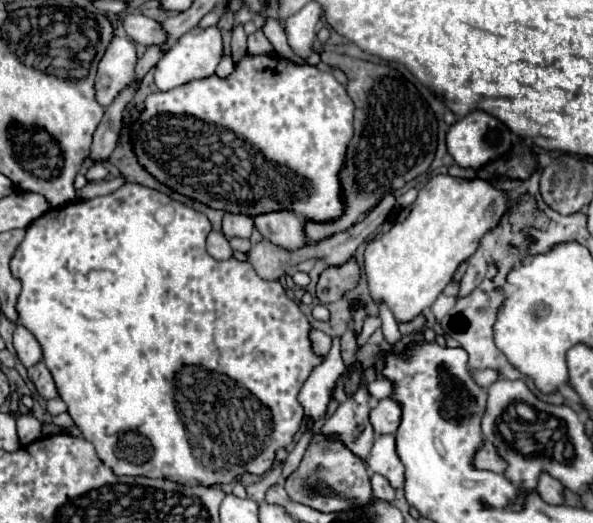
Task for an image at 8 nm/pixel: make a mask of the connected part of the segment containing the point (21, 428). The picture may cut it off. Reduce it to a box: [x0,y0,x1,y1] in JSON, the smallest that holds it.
[17,416,41,446]

